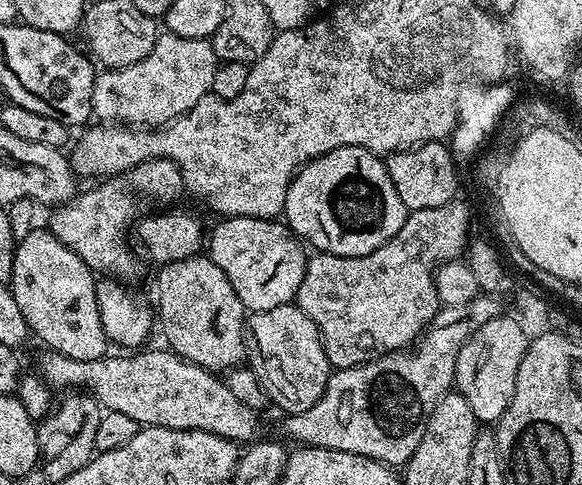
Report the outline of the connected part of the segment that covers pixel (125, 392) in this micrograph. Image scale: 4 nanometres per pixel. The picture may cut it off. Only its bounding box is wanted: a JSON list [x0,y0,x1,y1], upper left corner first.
[37,348,260,444]

